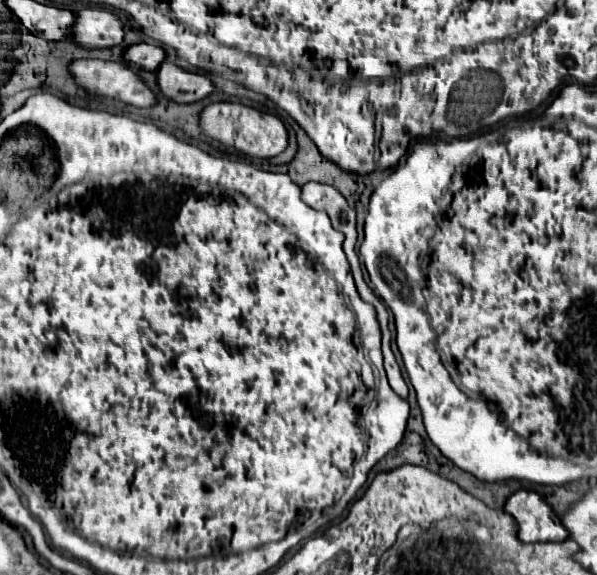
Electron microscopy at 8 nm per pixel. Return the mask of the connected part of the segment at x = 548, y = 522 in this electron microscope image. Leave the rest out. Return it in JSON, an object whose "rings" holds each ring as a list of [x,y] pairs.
{"rings":[[[531,490],[513,492],[503,510],[515,518],[517,536],[525,544],[557,542],[567,538],[567,530],[563,530],[559,516],[539,494]]]}

